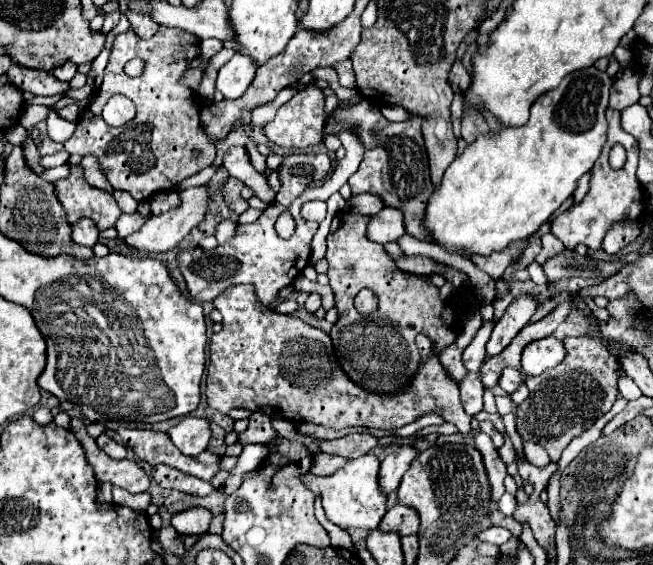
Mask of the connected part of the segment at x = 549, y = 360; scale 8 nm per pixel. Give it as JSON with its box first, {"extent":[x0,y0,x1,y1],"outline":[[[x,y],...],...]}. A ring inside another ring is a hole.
{"extent":[522,337,562,377],"outline":[[[546,337],[542,339],[542,345],[538,345],[538,341],[534,341],[534,345],[526,345],[524,353],[522,353],[522,369],[524,373],[530,377],[536,377],[540,373],[544,373],[546,369],[556,367],[558,363],[562,363],[562,349],[560,349],[558,339],[554,337]],[[558,343],[558,345],[556,345]],[[556,353],[560,357],[560,361],[556,359]]]}

